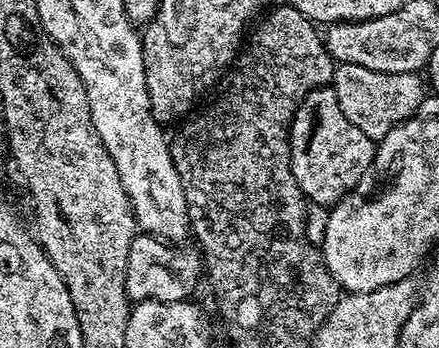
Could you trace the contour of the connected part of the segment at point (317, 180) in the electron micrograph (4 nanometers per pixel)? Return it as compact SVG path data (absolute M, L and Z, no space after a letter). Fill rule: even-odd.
M331 86L312 91L296 106L287 136L288 162L305 200L331 205L356 186L376 157L377 144L346 121Z

